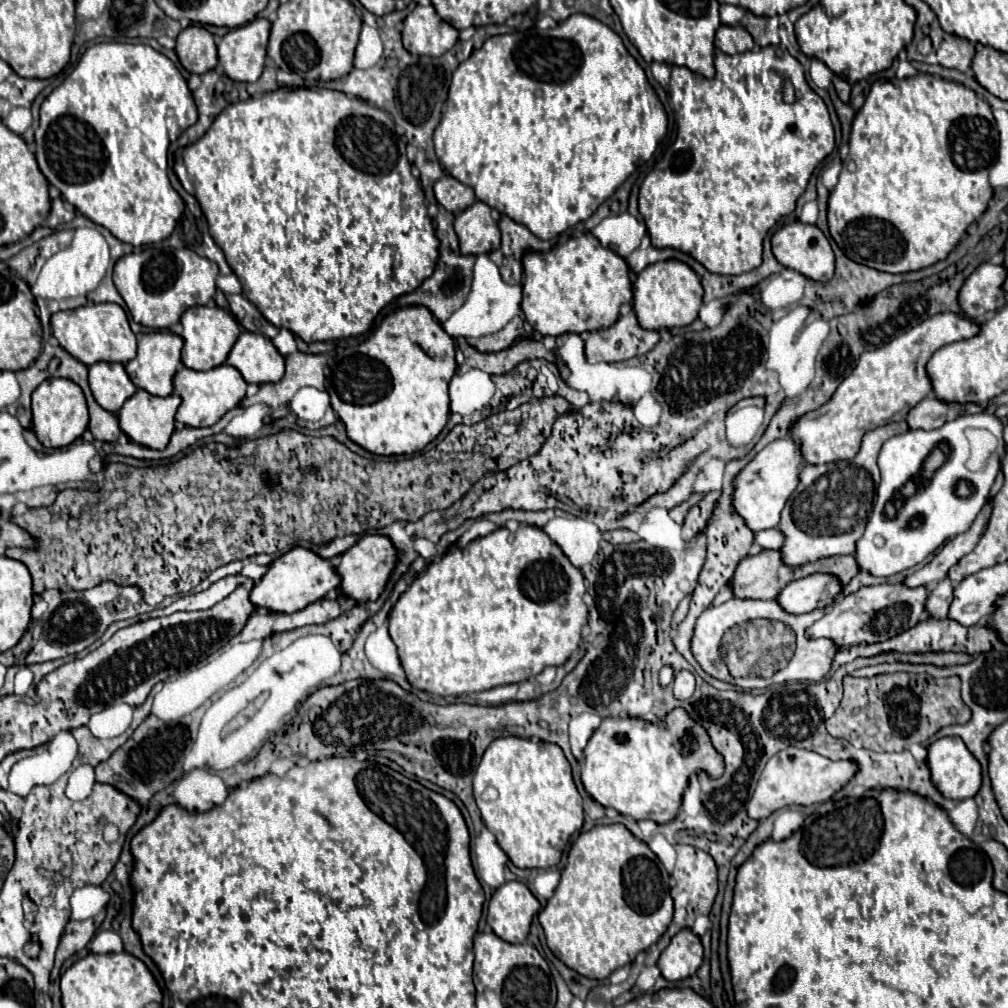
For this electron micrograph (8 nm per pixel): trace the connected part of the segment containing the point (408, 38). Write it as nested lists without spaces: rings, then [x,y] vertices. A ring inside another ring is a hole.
[[[416,6],[404,20],[402,42],[410,54],[442,56],[458,42],[458,30],[444,22],[434,6]]]

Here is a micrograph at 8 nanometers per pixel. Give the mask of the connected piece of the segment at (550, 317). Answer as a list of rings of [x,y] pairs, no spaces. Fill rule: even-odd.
[[[590,232],[571,236],[549,252],[528,252],[524,256],[522,310],[528,326],[540,336],[566,332],[592,332],[608,328],[618,320],[620,306],[632,300],[628,264],[616,252],[600,246]]]

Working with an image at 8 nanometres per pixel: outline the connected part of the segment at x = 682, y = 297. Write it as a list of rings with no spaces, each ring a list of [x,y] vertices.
[[[664,260],[646,266],[634,282],[634,312],[646,330],[688,326],[698,318],[702,306],[702,284],[696,272],[680,260]]]

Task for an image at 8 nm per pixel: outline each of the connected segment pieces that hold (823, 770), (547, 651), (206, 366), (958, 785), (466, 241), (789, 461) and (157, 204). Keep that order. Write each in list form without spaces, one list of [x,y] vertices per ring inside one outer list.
[[[786,748],[774,754],[752,794],[752,800],[748,804],[748,816],[756,822],[762,822],[768,818],[774,810],[780,810],[784,806],[810,806],[828,800],[832,794],[842,790],[850,778],[856,774],[856,764],[850,760],[828,760],[812,750],[802,748]]]
[[[522,524],[518,526],[516,532],[510,532],[508,528],[496,528],[494,532],[476,538],[472,542],[468,542],[466,546],[456,546],[450,552],[446,552],[438,562],[430,562],[422,574],[418,574],[410,588],[406,592],[400,594],[398,602],[394,604],[392,612],[390,612],[390,622],[388,622],[388,630],[390,630],[390,638],[394,640],[396,648],[398,648],[398,656],[402,658],[402,668],[406,672],[408,682],[418,688],[418,690],[426,690],[438,696],[460,696],[460,694],[472,694],[472,692],[480,692],[480,690],[490,690],[496,686],[504,686],[504,684],[514,684],[514,682],[524,682],[534,678],[536,674],[540,674],[546,666],[560,666],[568,660],[568,656],[572,654],[572,650],[578,648],[580,644],[580,636],[582,636],[582,628],[588,622],[588,608],[584,604],[584,576],[582,572],[572,566],[572,562],[564,556],[564,552],[548,538],[548,534],[544,534],[544,530],[536,528],[536,526],[528,526]]]
[[[194,306],[184,312],[180,322],[182,322],[182,338],[184,338],[182,362],[186,368],[192,368],[192,370],[212,370],[220,364],[224,364],[228,352],[232,350],[236,338],[242,332],[240,324],[226,310],[222,310],[218,306],[214,306],[214,308]]]
[[[956,736],[940,738],[928,748],[928,766],[932,782],[942,796],[952,800],[974,798],[982,784],[980,762]]]
[[[478,200],[456,216],[454,230],[458,234],[462,254],[488,254],[500,246],[500,230],[492,220],[490,210],[492,208],[488,204]]]
[[[782,438],[764,446],[734,478],[732,478],[732,510],[744,520],[752,530],[776,528],[780,522],[780,512],[798,486],[798,470],[802,464],[802,454],[794,440]]]
[[[102,42],[90,46],[78,66],[74,68],[74,72],[58,86],[52,90],[52,94],[42,102],[40,106],[40,128],[36,130],[36,160],[38,160],[38,166],[42,170],[42,174],[46,176],[46,180],[56,186],[62,196],[72,204],[76,206],[78,212],[82,212],[84,216],[88,216],[94,224],[100,224],[104,228],[108,228],[118,240],[126,242],[126,244],[132,244],[132,246],[142,246],[142,244],[154,244],[154,242],[160,242],[160,240],[166,240],[176,222],[182,218],[182,210],[184,210],[184,200],[180,198],[180,194],[170,186],[170,180],[168,180],[168,146],[170,146],[170,126],[174,124],[176,128],[176,136],[186,130],[188,126],[192,126],[196,122],[196,104],[194,98],[192,98],[192,92],[188,86],[186,86],[186,80],[182,78],[182,74],[178,72],[178,68],[174,66],[174,62],[170,58],[166,58],[164,54],[156,52],[152,46],[148,44],[130,44],[120,42]]]

